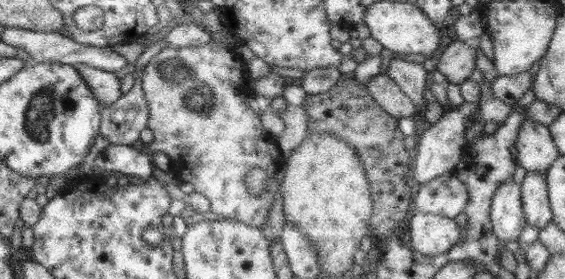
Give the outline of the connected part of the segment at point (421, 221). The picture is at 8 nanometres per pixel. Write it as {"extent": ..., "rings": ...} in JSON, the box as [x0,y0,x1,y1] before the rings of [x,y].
{"extent":[402,213,462,255],"rings":[[[432,213],[411,214],[402,231],[409,247],[425,255],[448,252],[462,238],[454,218]]]}

